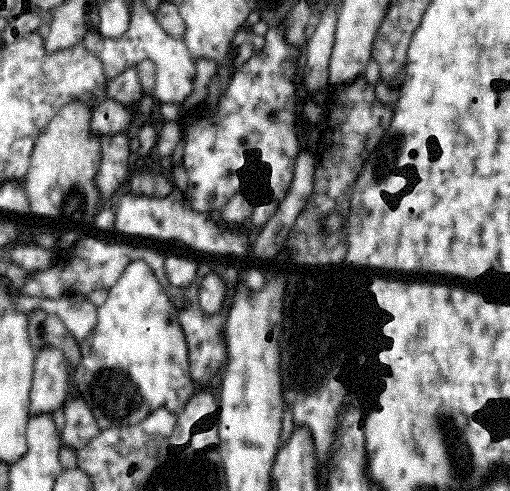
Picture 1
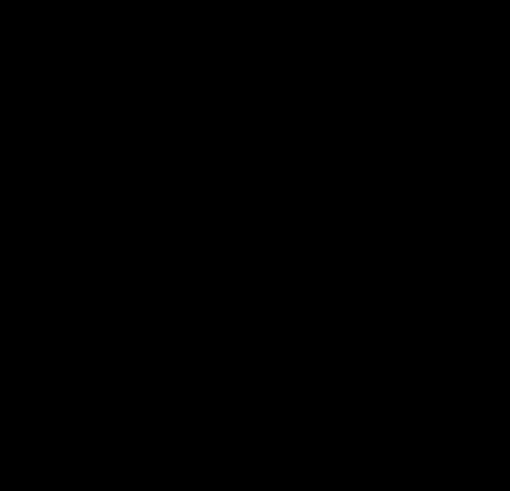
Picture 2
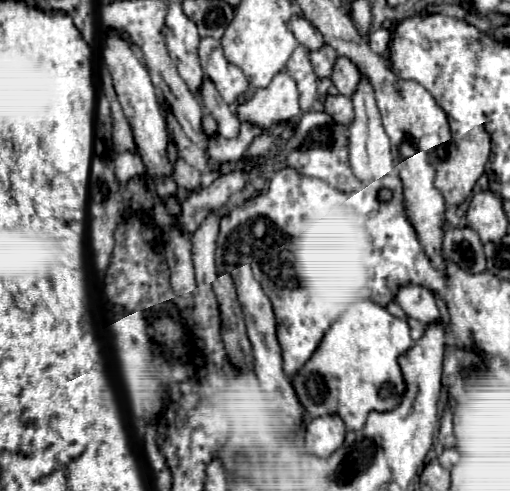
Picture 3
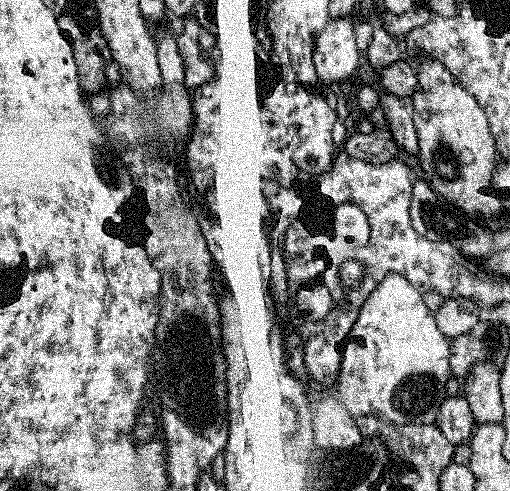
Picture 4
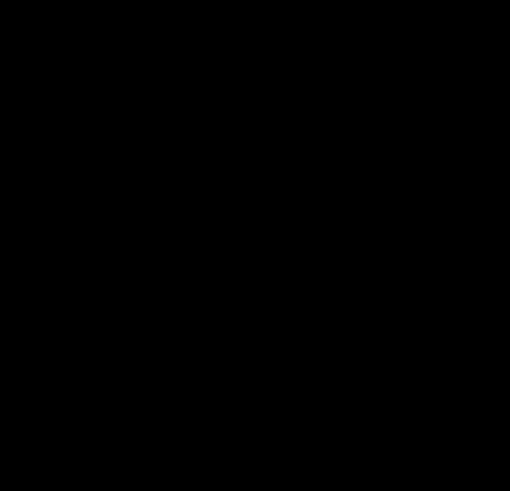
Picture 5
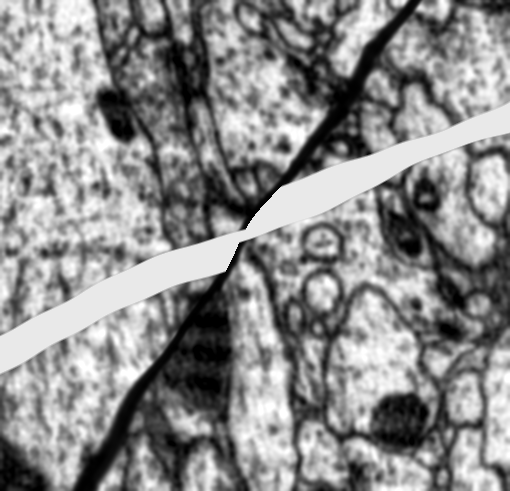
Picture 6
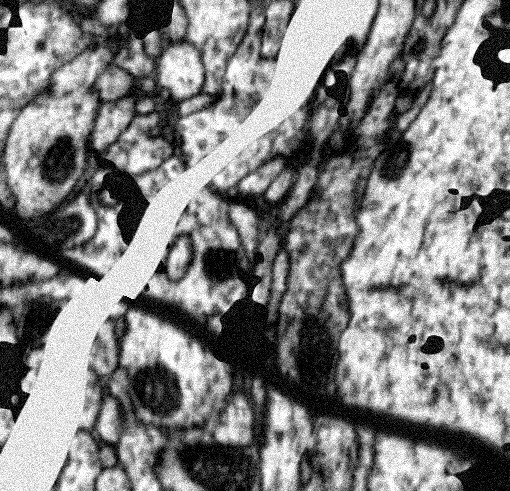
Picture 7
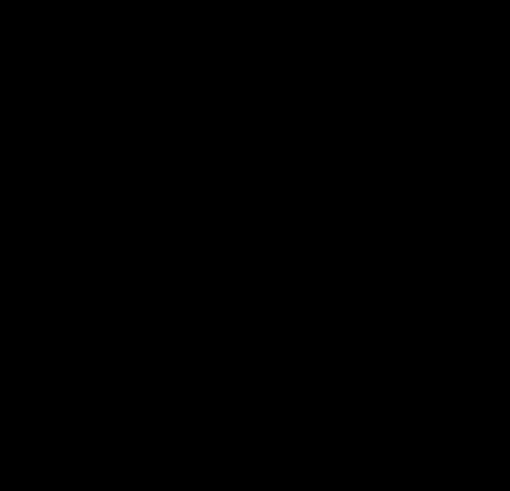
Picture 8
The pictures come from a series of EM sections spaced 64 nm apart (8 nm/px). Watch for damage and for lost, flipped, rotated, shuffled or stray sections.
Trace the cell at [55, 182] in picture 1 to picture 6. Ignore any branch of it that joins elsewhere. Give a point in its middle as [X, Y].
[435, 185]

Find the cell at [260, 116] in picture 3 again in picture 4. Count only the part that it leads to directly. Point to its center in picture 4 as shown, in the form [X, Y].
[336, 53]

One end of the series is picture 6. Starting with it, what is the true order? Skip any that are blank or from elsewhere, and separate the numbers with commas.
6, 1, 4, 7, 3

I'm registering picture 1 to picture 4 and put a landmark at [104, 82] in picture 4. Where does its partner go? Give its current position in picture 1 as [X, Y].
[381, 82]

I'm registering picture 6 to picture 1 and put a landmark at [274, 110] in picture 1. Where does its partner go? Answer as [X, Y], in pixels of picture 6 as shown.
[231, 74]

